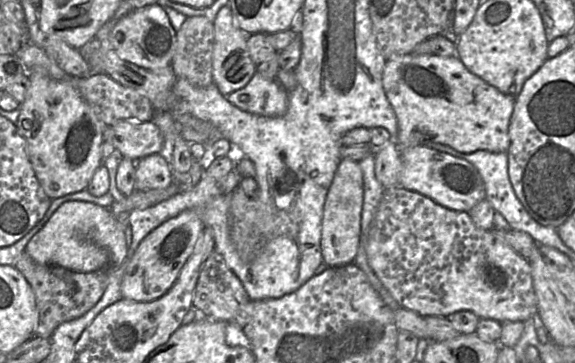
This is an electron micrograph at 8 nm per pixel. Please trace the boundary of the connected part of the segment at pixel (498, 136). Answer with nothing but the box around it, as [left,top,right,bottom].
[383,53,515,153]

